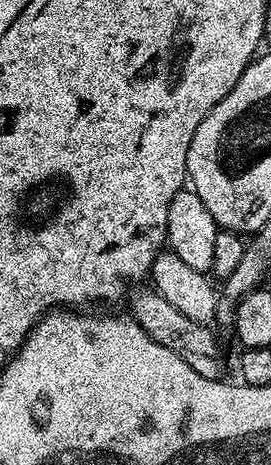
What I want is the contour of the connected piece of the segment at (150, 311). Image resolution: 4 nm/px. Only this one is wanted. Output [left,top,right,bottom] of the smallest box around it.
[130,289,223,379]

